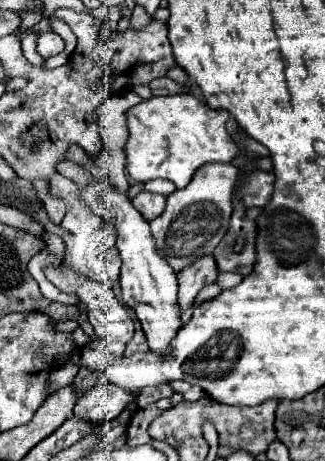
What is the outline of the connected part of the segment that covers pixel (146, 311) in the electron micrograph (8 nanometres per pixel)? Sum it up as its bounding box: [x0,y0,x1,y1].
[81,184,181,358]

